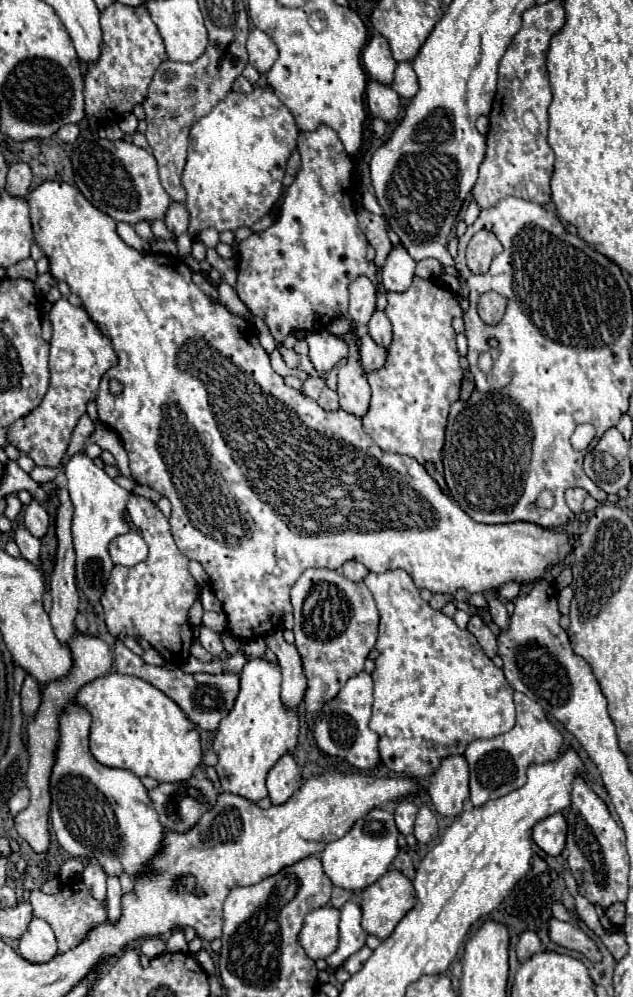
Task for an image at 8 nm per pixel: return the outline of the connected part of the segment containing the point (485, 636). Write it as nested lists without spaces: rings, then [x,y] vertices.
[[[472,616],[468,622],[468,630],[478,638],[480,646],[484,648],[484,652],[494,658],[496,656],[496,636],[492,634],[492,630],[484,624],[484,620],[480,616]]]

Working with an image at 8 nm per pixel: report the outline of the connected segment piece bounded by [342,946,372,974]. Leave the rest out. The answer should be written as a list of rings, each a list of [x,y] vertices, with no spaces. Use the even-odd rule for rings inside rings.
[[[364,946],[362,950],[358,950],[356,954],[352,954],[344,964],[342,964],[342,968],[344,970],[348,970],[350,974],[354,974],[354,972],[358,972],[360,968],[362,968],[362,964],[370,958],[370,954],[372,954],[372,950],[368,948],[368,946]]]

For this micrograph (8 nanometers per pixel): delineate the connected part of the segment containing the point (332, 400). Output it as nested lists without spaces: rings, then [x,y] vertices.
[[[324,388],[320,398],[318,398],[318,404],[324,408],[324,410],[336,410],[338,408],[338,394],[330,388]]]

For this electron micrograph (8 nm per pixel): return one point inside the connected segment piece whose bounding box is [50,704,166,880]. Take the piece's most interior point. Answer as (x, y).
(97, 812)

